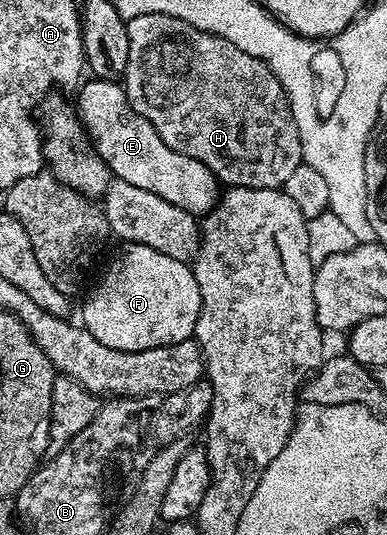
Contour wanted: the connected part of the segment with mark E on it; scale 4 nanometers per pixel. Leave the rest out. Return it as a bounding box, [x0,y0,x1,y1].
[78,78,221,212]

